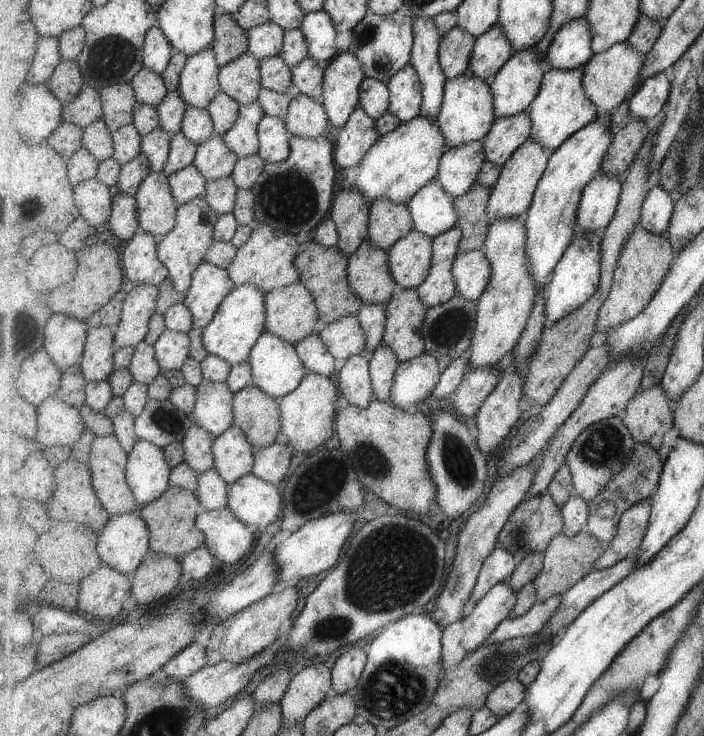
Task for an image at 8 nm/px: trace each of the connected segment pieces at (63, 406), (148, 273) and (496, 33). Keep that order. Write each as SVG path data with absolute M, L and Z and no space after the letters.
M59 396L49 397L38 406L37 442L43 448L77 444L85 432L80 409L67 404Z
M139 231L125 243L122 263L127 279L134 285L157 286L170 276L168 266L158 257L158 244L156 235L145 231Z
M497 23L477 39L468 70L493 84L497 73L504 68L514 51L513 41L507 31Z

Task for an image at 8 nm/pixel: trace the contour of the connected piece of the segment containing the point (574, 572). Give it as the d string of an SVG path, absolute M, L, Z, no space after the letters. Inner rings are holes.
M583 529L581 533L574 537L565 533L557 535L544 552L545 560L542 573L534 580L538 590L539 602L545 602L555 595L564 595L570 588L577 585L581 579L584 579L594 570L594 564L607 548L608 545L601 542L587 529Z

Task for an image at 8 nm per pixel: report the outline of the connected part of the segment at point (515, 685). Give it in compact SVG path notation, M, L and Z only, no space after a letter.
M517 678L497 685L489 694L486 707L500 719L514 710L522 708L526 702L528 688Z

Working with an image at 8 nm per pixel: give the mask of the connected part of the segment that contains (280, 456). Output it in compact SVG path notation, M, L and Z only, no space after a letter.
M280 439L275 444L256 449L255 452L252 473L279 486L291 470L294 455L287 442Z

